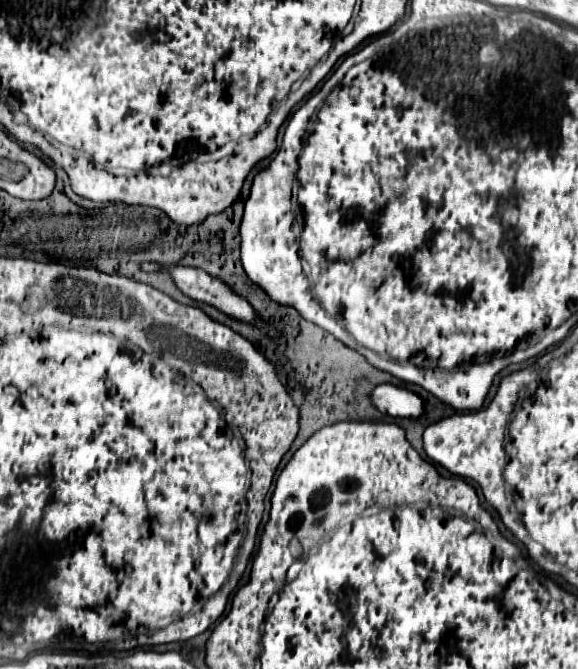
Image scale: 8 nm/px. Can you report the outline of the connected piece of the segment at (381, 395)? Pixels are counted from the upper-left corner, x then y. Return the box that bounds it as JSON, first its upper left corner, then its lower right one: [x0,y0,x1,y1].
[371,383,425,419]

